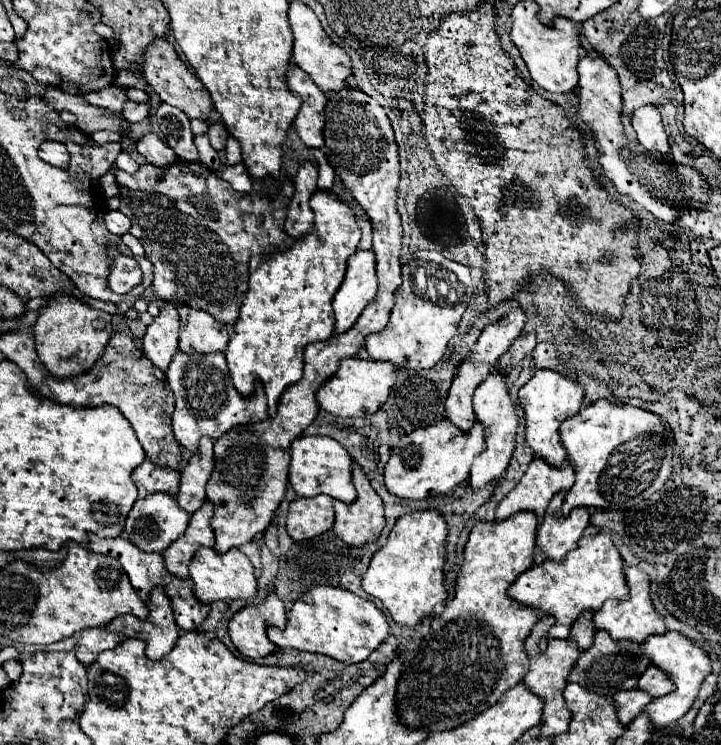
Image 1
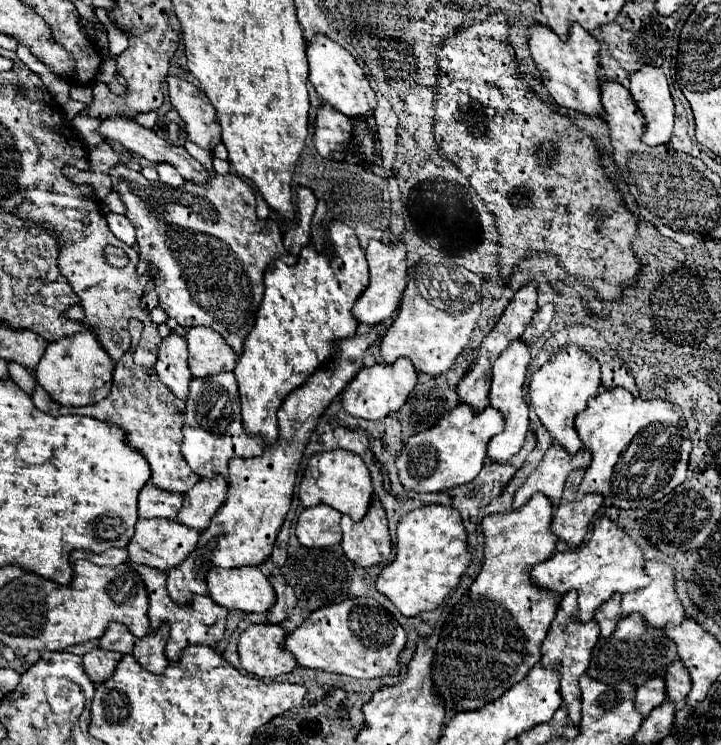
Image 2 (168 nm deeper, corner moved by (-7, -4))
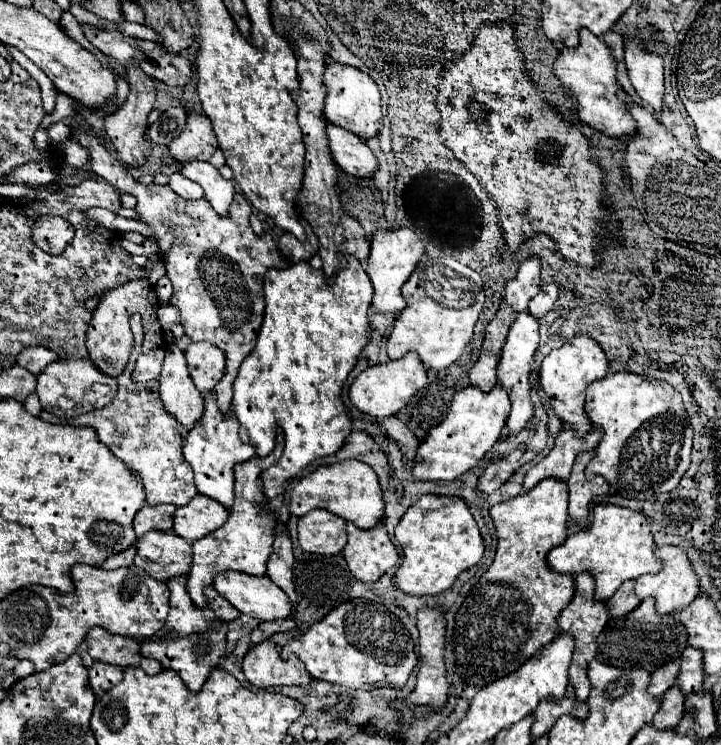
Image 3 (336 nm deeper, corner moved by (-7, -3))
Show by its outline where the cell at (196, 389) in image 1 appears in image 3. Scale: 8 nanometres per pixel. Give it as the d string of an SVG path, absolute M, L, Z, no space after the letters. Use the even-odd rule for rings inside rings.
M213 391L203 395L205 401L205 413L197 425L187 435L187 441L183 445L183 457L191 465L195 473L195 485L197 491L223 503L227 509L233 505L233 467L237 463L249 461L255 457L255 449L251 445L243 445L239 437L239 421L233 413L221 413L217 409L217 399L213 397Z

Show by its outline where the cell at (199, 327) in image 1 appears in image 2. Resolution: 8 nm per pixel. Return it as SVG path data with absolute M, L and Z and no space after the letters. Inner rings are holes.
M197 326L187 334L189 344L189 370L193 378L209 378L221 372L231 372L237 364L237 356L225 340L209 328Z

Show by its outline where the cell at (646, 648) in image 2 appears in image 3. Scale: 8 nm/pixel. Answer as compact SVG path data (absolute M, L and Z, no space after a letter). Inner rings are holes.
M653 599L641 601L625 621L609 621L597 639L597 659L613 667L643 667L649 673L673 659L679 659L687 647L687 633L673 615L657 615Z

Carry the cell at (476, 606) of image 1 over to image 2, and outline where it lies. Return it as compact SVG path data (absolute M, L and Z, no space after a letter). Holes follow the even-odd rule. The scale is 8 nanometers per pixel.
M535 492L531 500L509 512L489 514L483 518L483 534L485 534L485 560L477 580L469 586L463 598L455 604L451 614L447 616L439 644L435 648L435 666L433 666L433 680L437 690L443 698L453 698L453 706L457 712L461 710L477 710L487 702L497 700L505 690L513 684L521 682L527 672L541 660L541 642L547 636L547 630L555 618L557 606L561 596L541 590L537 584L531 582L531 568L539 562L545 562L553 556L557 536L551 532L553 520L553 504L551 500Z

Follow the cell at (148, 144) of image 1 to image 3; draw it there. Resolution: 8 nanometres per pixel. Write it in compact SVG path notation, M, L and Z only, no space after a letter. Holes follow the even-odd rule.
M173 173L169 179L171 179L171 181L169 181L169 187L171 187L177 195L181 195L181 197L185 197L185 199L199 199L199 197L203 197L201 185L189 181L189 179L183 177L181 173Z

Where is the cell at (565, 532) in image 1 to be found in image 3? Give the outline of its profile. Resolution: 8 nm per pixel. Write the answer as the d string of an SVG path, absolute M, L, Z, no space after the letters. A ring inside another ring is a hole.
M593 451L589 453L579 453L571 471L571 477L567 481L567 489L569 489L569 519L573 519L577 525L585 527L587 525L587 517L589 517L589 505L593 501L593 497L601 497L607 495L609 491L609 483L603 477L593 477L593 479L585 479L585 467L591 461Z

